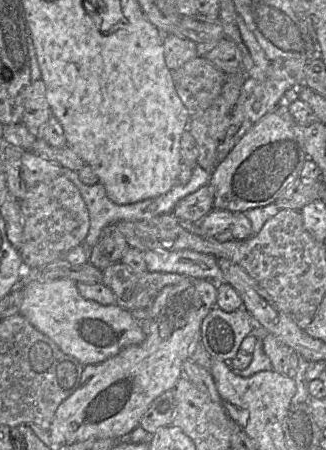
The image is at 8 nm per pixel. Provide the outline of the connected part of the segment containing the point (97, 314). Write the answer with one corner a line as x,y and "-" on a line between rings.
61,278
52,281
46,282
39,282
34,281
27,285
18,285
23,287
23,301
20,307
19,314
22,315
34,328
40,331
42,334
46,335
50,338
58,347
59,349
68,356
73,356
76,358
82,365
90,365
90,364
98,364
101,363
108,358
111,358
117,355
123,348
130,346
130,345
138,345
141,344
145,340
145,334
139,325
139,323
133,318
131,312
127,311
126,309
118,306
116,303
113,305
101,305
95,301
88,300
83,298
78,291
76,286
76,282
69,279
69,278

